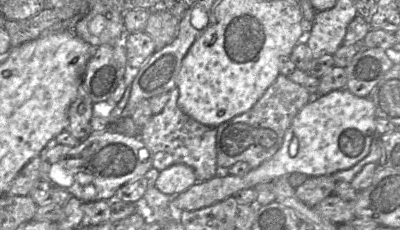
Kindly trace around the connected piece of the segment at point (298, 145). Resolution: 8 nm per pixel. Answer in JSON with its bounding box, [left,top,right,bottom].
[171,88,378,210]

